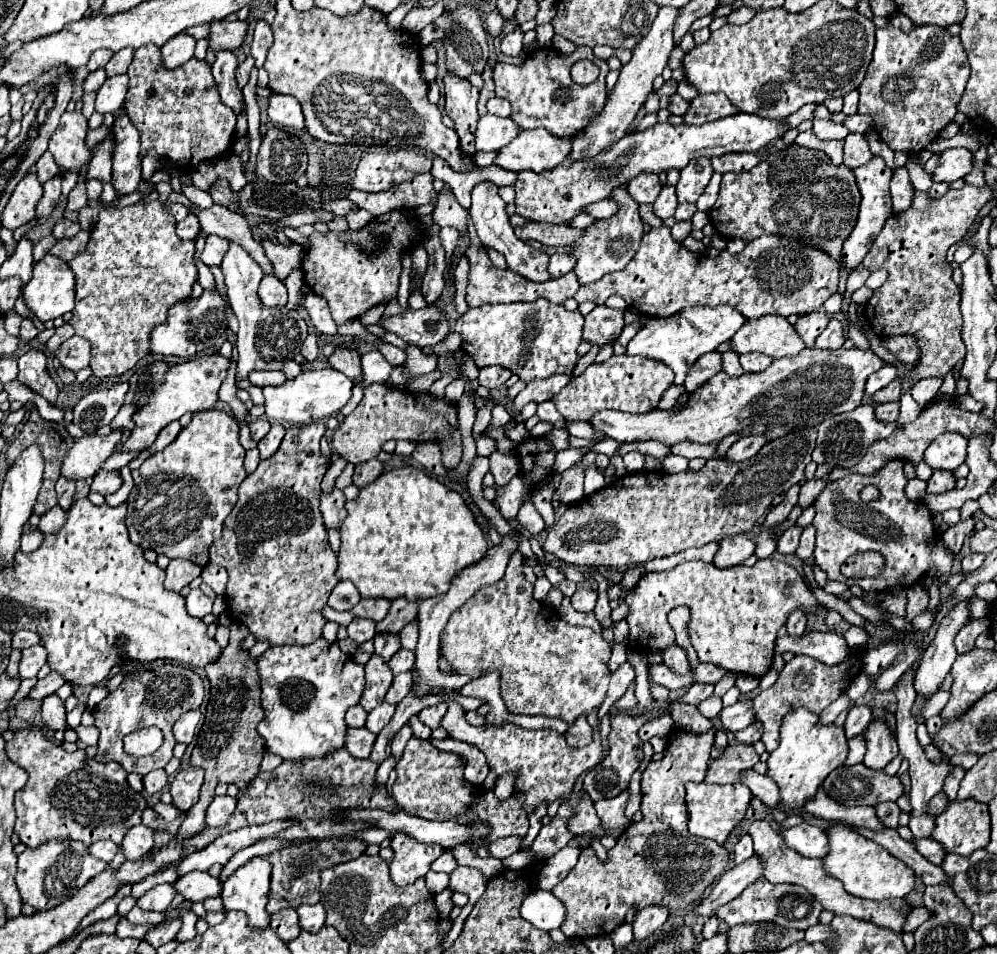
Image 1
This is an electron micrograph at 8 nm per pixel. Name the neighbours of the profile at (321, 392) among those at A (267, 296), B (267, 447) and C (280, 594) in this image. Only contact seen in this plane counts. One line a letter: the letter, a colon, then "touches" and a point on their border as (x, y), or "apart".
A: apart
B: touches (279, 421)
C: touches (305, 423)

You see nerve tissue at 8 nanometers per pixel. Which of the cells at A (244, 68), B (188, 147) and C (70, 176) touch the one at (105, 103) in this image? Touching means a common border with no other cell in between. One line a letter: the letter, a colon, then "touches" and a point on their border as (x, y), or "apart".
A: apart
B: touches (127, 88)
C: apart

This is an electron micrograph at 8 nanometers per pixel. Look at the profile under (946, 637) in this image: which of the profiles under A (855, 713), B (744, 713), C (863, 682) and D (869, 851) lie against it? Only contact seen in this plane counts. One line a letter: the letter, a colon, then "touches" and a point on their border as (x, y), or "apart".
A: apart
B: apart
C: apart
D: apart

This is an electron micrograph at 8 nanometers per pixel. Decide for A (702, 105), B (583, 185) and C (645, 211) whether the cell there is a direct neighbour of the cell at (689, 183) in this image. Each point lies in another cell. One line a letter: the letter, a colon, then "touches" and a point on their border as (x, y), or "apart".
A: apart
B: touches (695, 159)
C: apart

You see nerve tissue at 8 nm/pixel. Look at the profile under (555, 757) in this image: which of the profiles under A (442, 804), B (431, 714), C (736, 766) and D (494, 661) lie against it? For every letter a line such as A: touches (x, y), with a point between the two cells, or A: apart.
A: touches (521, 803)
B: touches (445, 713)
C: apart
D: touches (606, 691)

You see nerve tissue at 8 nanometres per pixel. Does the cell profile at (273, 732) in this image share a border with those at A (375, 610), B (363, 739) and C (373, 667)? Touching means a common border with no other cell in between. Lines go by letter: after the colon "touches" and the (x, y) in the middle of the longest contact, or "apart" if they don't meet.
A: apart
B: touches (344, 736)
C: touches (363, 684)

